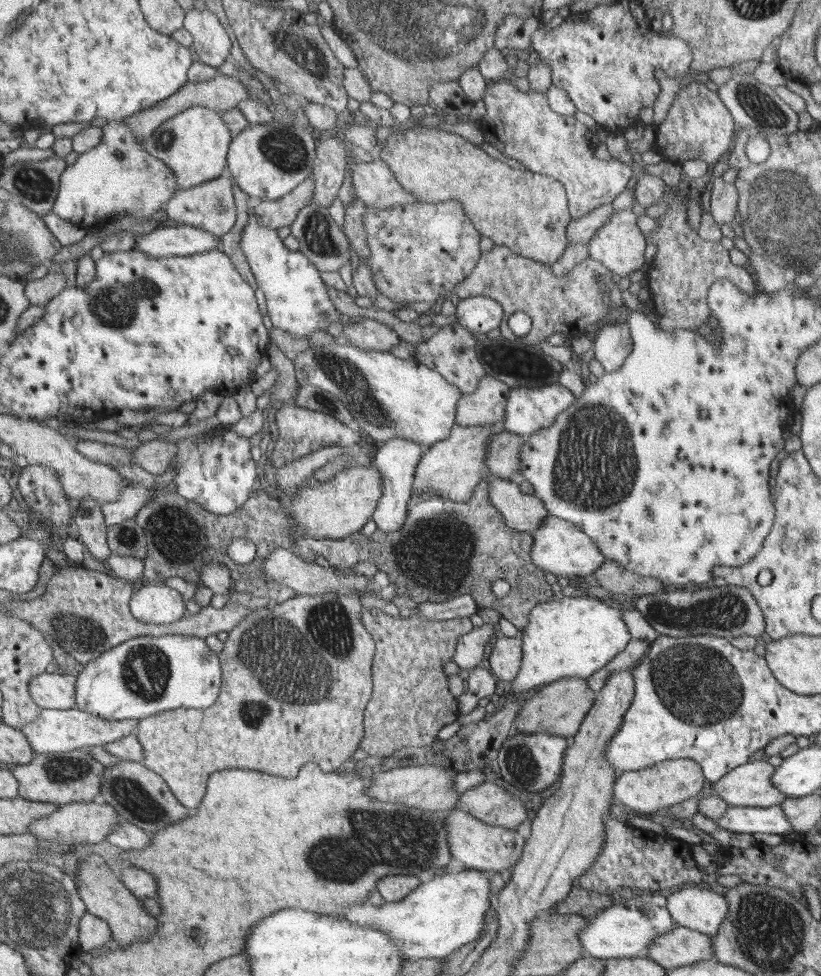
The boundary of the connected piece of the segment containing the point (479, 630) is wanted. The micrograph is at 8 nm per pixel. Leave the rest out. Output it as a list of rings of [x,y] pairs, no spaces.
[[[484,623],[483,626],[474,627],[468,634],[459,638],[453,661],[458,664],[463,673],[478,667],[482,664],[482,656],[486,652],[486,646],[501,635],[502,632],[498,628],[498,624]]]

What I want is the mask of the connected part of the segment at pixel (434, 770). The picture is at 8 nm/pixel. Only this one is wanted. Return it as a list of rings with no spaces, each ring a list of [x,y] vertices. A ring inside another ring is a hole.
[[[433,764],[409,765],[387,771],[376,769],[368,773],[370,773],[371,784],[367,788],[367,793],[384,802],[401,802],[407,807],[418,807],[427,811],[452,811],[459,801],[460,794],[455,791],[455,774],[458,772],[450,767],[444,768]]]

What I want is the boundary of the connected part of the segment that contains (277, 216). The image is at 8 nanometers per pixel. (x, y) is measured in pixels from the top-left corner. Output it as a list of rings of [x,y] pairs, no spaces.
[[[313,175],[302,181],[296,189],[279,199],[264,199],[252,212],[258,212],[260,224],[278,229],[291,226],[297,214],[313,200],[315,180]]]

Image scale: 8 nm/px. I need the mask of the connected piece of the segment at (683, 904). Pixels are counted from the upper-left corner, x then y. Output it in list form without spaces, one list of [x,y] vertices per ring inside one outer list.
[[[686,886],[683,890],[669,892],[666,899],[668,900],[667,907],[676,924],[687,929],[702,931],[702,934],[707,934],[710,938],[719,933],[719,928],[729,913],[729,904],[726,898],[702,886]]]

